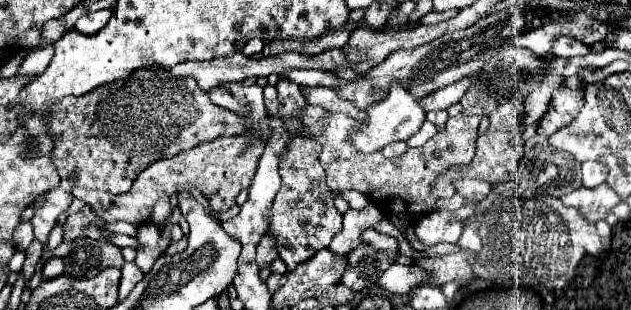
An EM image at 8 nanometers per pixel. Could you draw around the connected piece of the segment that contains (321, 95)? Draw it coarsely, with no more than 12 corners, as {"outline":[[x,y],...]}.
{"outline":[[321,85],[301,87],[309,105],[365,119],[365,111]]}

